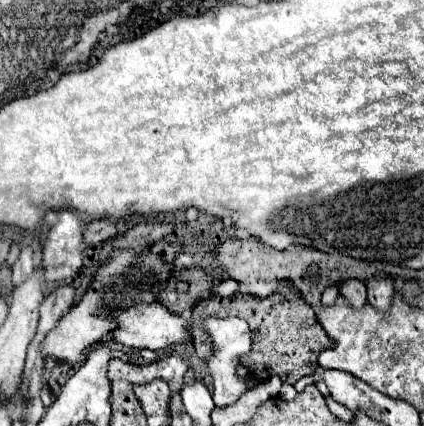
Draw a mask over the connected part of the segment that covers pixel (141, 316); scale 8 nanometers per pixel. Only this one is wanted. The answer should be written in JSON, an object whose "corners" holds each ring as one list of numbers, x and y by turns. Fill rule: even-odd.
{"corners":[[160,302,152,304,138,304,136,308,120,310,114,314,118,320,118,328,114,330,114,340,128,346,128,348,148,348,148,350,162,350,172,344,192,342,192,320,190,314,174,314]]}

